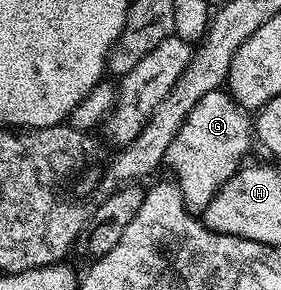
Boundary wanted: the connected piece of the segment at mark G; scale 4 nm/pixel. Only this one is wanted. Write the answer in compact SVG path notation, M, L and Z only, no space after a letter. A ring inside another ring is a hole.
M224 88L203 95L203 99L191 107L187 119L183 119L183 127L179 127L179 133L171 139L171 147L167 147L164 160L167 169L169 165L174 173L170 174L181 188L181 197L190 213L204 214L207 203L215 197L219 187L223 187L223 183L242 168L244 157L249 153L249 144L254 144L254 141L255 125L250 114Z

